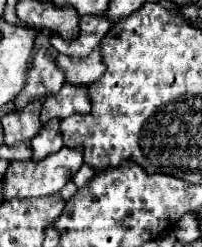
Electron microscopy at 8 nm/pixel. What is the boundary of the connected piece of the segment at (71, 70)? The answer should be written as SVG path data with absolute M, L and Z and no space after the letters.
M99 48L93 50L93 54L89 54L89 58L83 58L81 62L77 62L77 58L65 58L65 54L59 54L57 68L63 72L65 82L73 86L89 86L97 82L105 72Z

